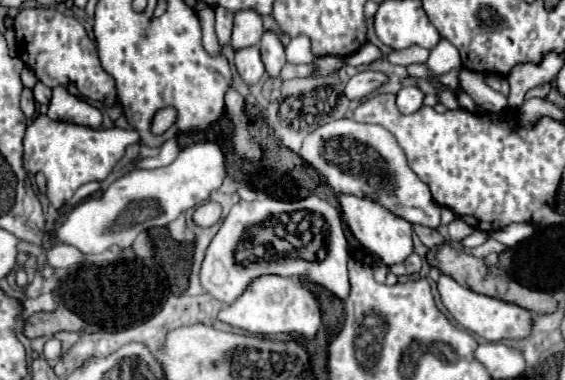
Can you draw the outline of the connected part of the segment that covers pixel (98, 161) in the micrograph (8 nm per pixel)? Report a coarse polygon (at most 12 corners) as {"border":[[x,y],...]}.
{"border":[[41,115],[27,127],[23,167],[43,171],[61,209],[105,181],[135,129],[89,129]]}

